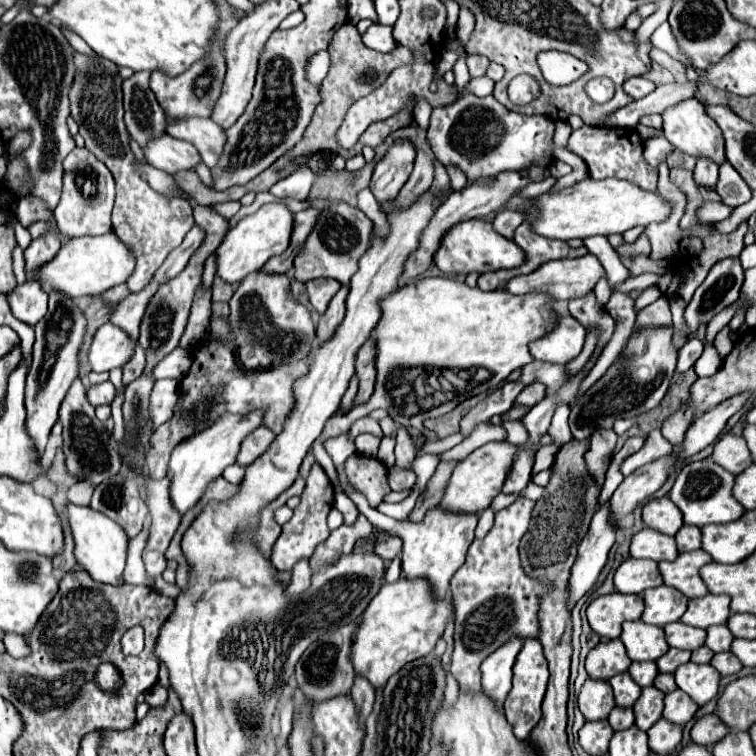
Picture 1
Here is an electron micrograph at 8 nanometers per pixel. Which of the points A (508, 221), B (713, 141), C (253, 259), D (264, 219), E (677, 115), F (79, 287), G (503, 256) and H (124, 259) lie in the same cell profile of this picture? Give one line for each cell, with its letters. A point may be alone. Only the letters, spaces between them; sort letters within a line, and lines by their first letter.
A
B E
C D
F H
G

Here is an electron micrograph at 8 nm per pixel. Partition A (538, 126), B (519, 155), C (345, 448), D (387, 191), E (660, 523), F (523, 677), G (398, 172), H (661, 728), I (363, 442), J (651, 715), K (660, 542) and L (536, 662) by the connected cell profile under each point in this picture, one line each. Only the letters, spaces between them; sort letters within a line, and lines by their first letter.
A B
C
D G
E
F L
H
I
J
K

